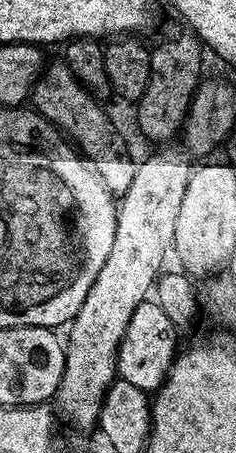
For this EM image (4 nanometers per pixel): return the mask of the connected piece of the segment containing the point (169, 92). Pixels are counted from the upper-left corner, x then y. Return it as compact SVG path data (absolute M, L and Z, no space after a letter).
M174 35L163 43L153 44L150 52L150 76L148 89L144 89L142 98L137 100L138 127L150 139L170 139L183 130L186 113L194 100L194 92L203 78L203 44L197 35Z

